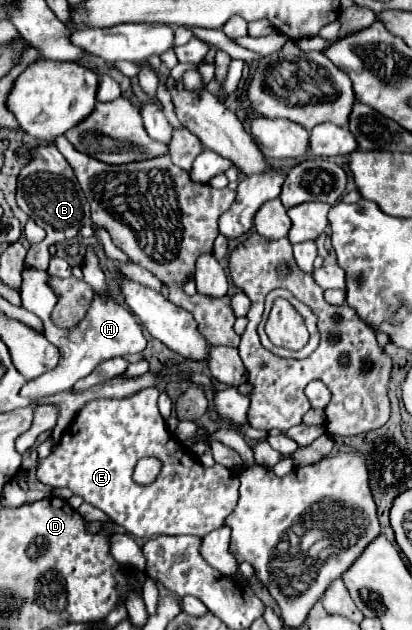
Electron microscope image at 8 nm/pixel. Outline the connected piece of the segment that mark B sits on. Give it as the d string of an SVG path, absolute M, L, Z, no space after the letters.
M39 144L35 148L29 148L27 160L29 162L21 168L17 178L17 206L47 232L47 238L29 248L25 264L31 270L47 272L47 264L51 258L49 246L57 242L67 244L67 240L73 240L83 226L91 224L91 214L79 182L75 180L75 174L71 172L65 158L59 154L55 144Z

